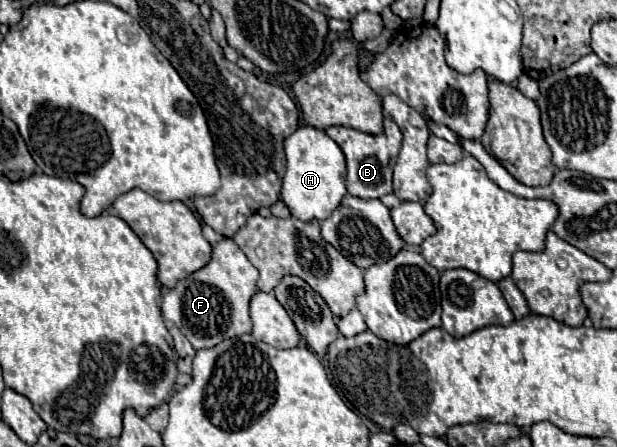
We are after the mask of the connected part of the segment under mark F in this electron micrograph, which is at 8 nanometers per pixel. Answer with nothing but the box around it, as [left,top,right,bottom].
[160,238,258,350]

